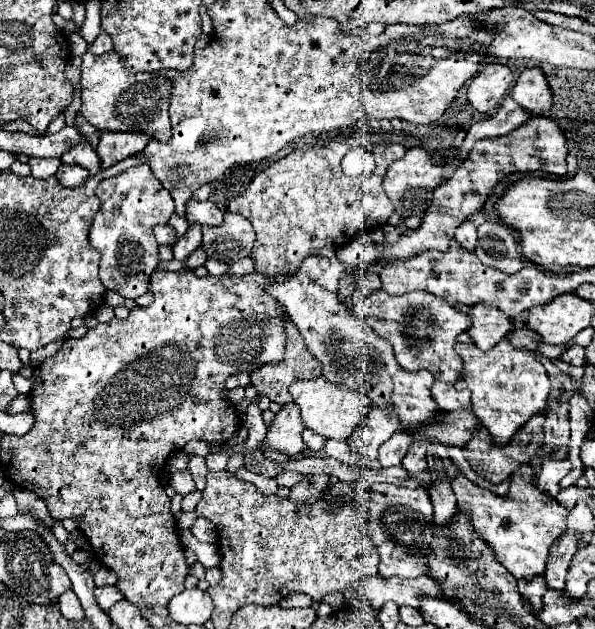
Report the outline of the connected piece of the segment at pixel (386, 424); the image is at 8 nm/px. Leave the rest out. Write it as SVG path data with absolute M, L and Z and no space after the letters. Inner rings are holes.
M372 404L366 422L358 426L358 430L354 430L354 434L348 438L352 452L364 460L364 466L360 466L360 470L372 468L372 462L378 458L378 448L398 430L398 424L400 422L394 416L388 418L376 404Z

